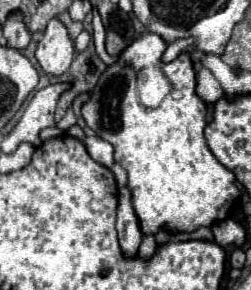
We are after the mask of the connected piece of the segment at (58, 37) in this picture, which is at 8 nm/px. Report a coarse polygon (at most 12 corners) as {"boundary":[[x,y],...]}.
{"boundary":[[52,18],[36,48],[46,74],[62,76],[74,44]]}

